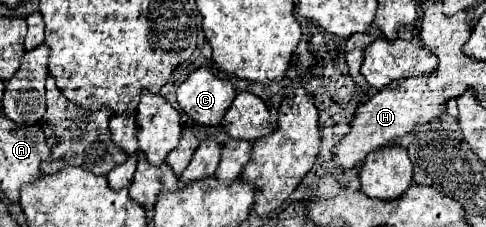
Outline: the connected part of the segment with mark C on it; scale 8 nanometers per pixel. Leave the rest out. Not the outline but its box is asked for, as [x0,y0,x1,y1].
[176,68,236,126]

